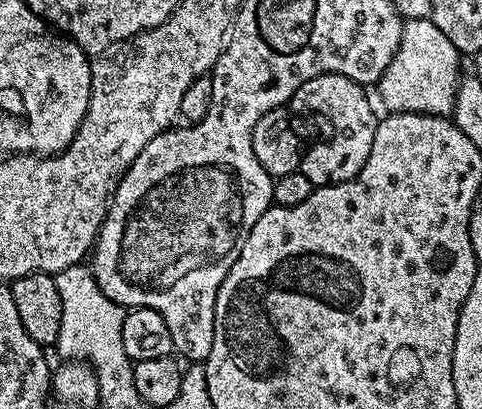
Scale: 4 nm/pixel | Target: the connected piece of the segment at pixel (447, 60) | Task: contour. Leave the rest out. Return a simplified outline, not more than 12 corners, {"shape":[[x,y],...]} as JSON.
{"shape":[[407,19],[376,84],[387,113],[453,113],[462,56]]}

